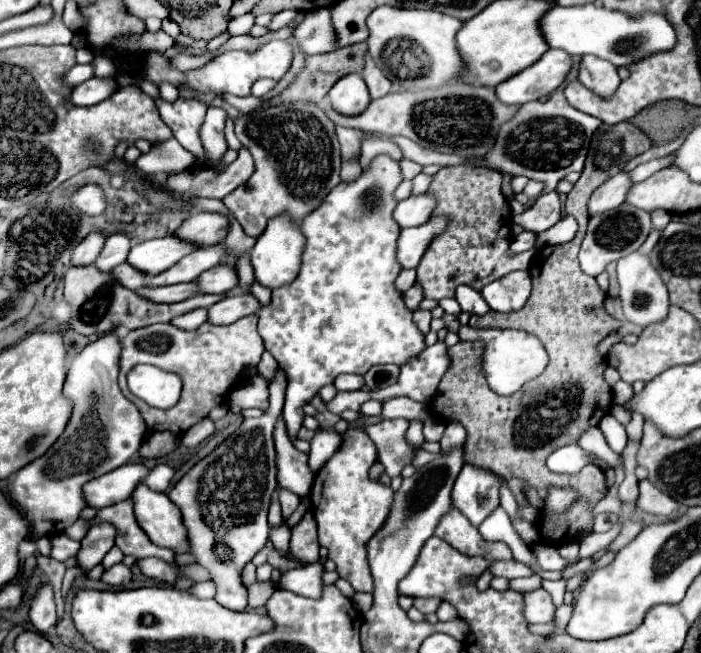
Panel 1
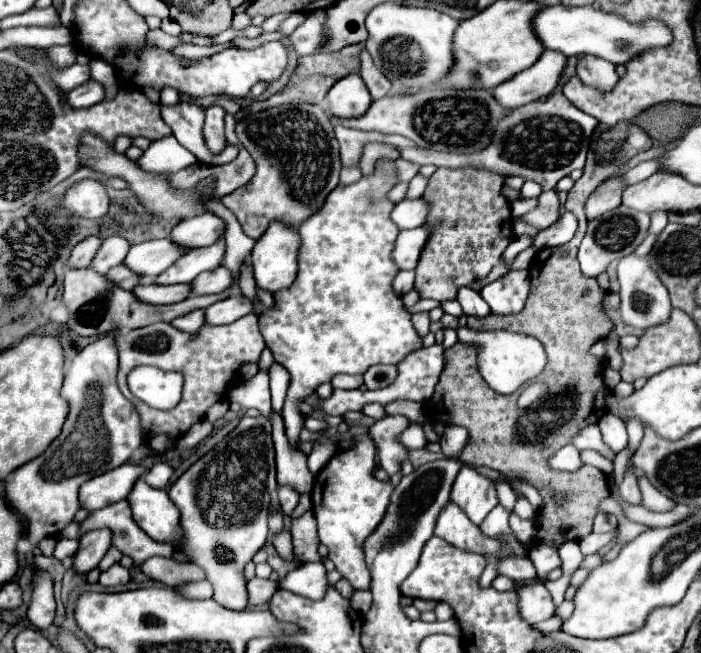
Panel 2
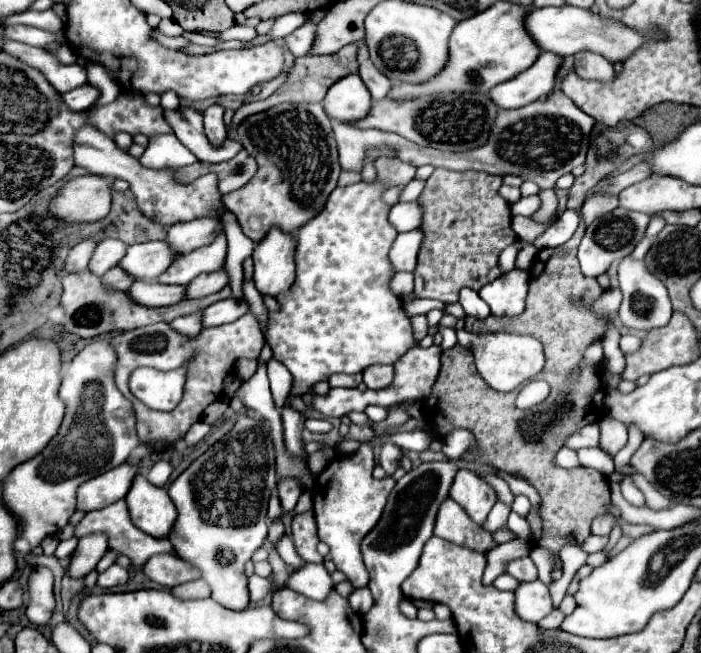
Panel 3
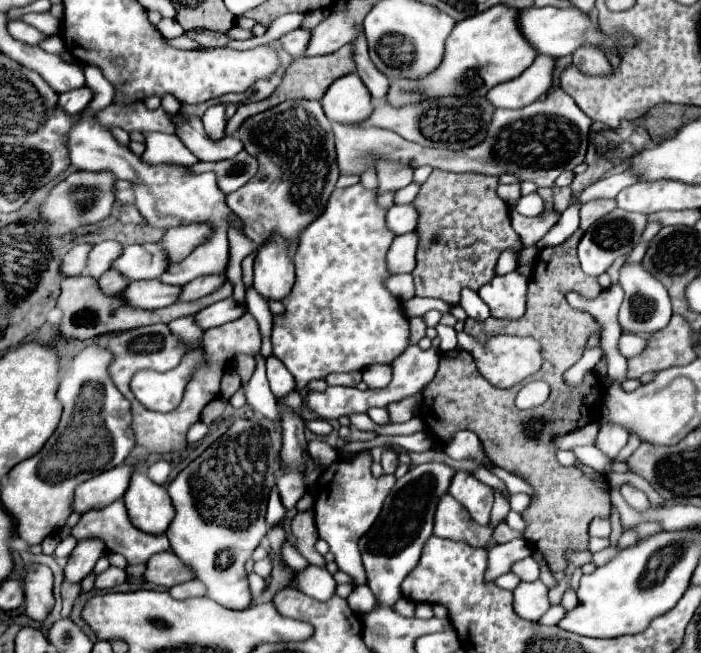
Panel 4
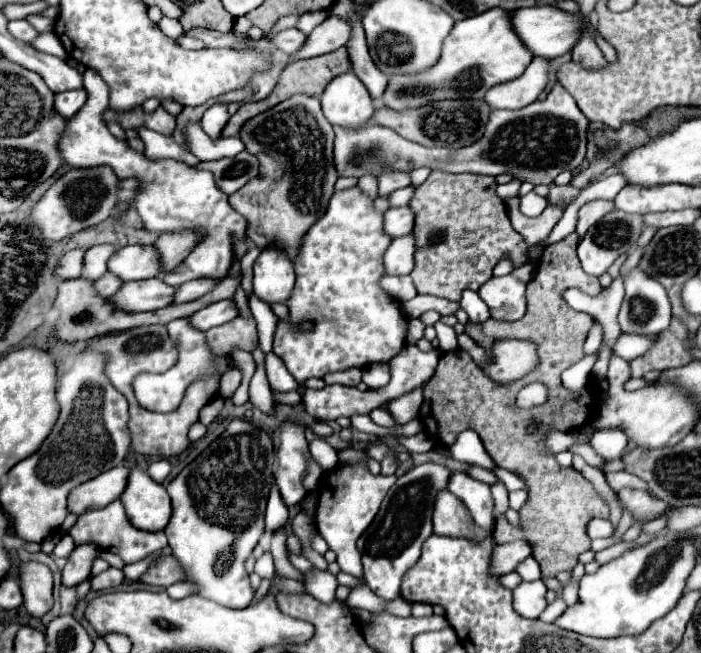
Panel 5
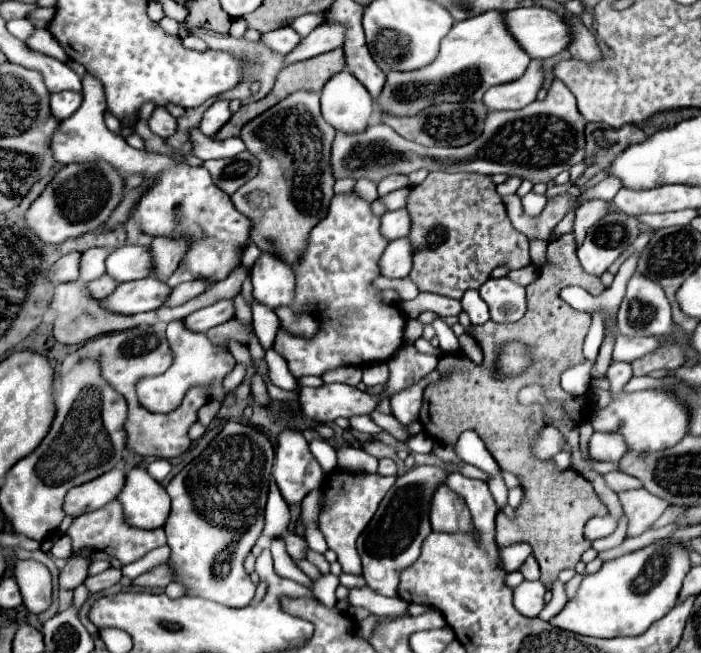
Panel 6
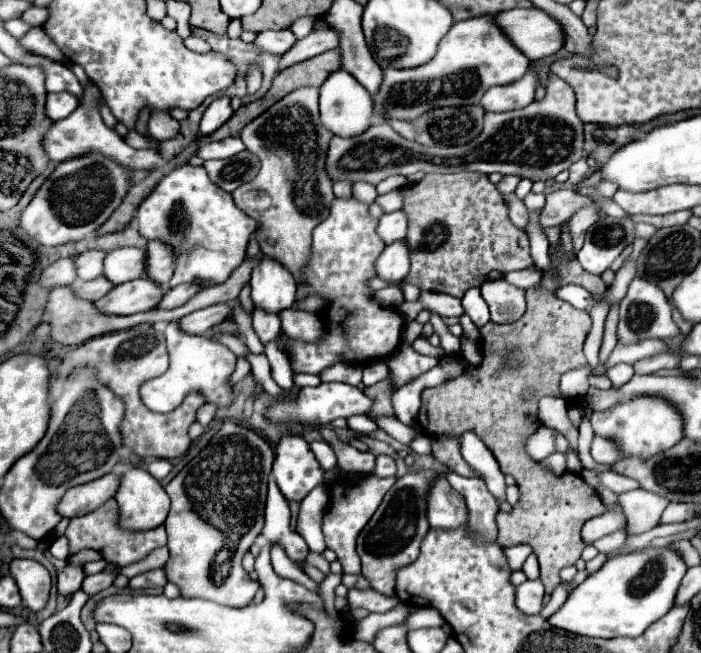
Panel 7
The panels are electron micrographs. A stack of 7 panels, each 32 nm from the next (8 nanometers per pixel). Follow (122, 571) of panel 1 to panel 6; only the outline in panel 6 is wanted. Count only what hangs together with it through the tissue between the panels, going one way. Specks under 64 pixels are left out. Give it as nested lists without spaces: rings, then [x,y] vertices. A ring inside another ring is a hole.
[[[108,568],[108,570],[104,570],[102,574],[88,576],[88,578],[84,580],[84,586],[88,588],[90,594],[96,594],[96,592],[100,592],[100,590],[106,590],[106,588],[114,586],[114,584],[120,580],[120,576],[122,576],[122,572],[120,572],[118,568]]]

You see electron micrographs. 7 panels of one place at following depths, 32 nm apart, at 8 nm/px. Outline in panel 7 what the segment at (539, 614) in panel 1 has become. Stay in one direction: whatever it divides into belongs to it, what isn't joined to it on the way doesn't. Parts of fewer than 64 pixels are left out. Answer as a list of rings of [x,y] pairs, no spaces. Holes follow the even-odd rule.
[[[540,578],[526,580],[524,584],[516,586],[516,606],[524,614],[538,614],[542,610],[544,600],[544,586]]]

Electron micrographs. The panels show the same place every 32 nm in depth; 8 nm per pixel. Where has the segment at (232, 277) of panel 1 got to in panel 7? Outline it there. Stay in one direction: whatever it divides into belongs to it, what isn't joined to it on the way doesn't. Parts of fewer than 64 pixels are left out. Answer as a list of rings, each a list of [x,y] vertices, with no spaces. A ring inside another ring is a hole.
[[[180,284],[180,286],[176,286],[176,288],[170,288],[170,290],[162,296],[160,306],[156,306],[156,308],[168,308],[168,310],[172,310],[172,308],[176,308],[176,306],[182,306],[182,304],[186,304],[198,290],[200,290],[198,284]]]

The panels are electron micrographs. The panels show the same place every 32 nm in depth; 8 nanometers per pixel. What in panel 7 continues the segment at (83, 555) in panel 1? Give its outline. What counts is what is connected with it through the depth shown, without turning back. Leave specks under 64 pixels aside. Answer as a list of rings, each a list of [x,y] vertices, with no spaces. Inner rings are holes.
[[[66,564],[66,568],[58,574],[58,594],[70,598],[70,596],[80,588],[82,580],[84,580],[82,566]]]

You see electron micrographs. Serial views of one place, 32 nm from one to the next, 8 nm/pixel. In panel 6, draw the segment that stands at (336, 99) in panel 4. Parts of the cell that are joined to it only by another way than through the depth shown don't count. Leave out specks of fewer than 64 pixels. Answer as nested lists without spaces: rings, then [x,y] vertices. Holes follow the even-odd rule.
[[[338,72],[324,84],[320,92],[324,120],[344,134],[356,134],[368,128],[368,118],[374,110],[368,90],[350,74]]]

